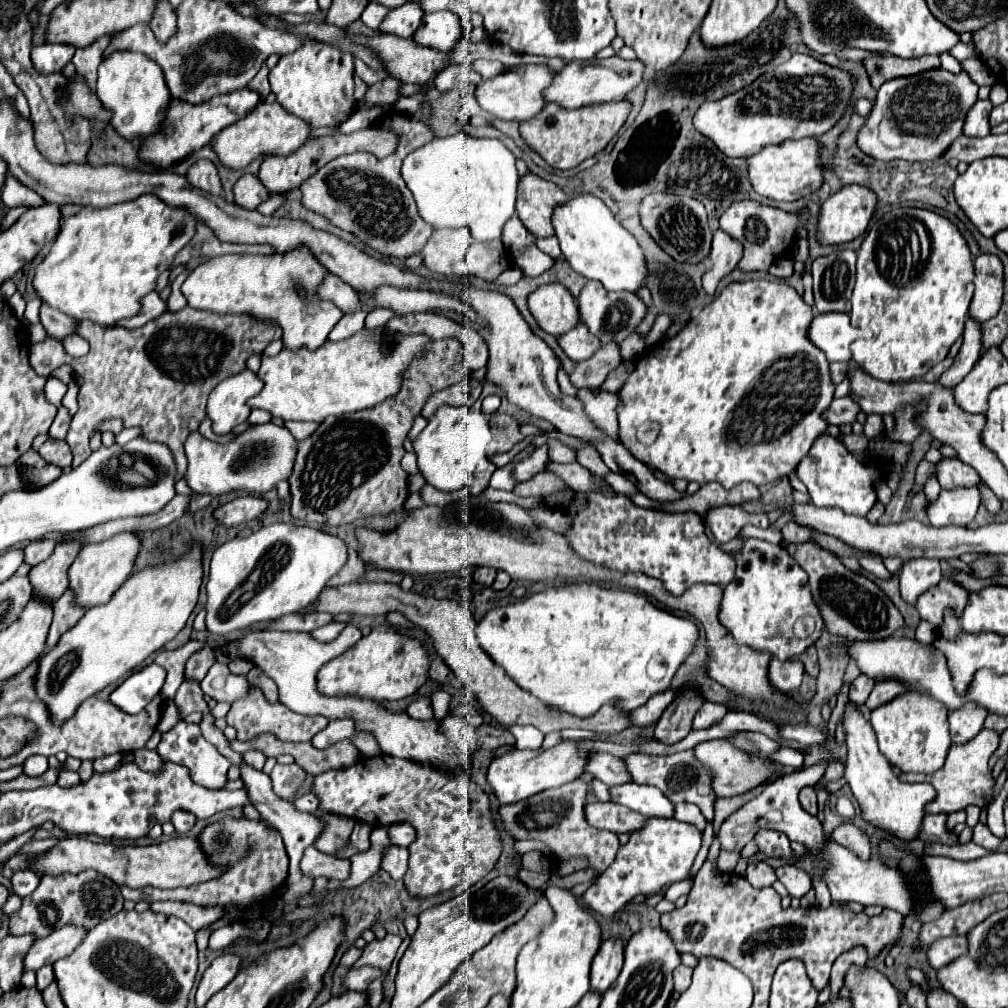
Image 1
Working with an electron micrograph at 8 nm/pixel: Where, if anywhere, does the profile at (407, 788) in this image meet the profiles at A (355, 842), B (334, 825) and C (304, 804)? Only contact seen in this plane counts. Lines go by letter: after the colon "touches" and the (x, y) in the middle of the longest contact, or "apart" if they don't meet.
A: touches (364, 822)
B: touches (339, 815)
C: touches (316, 797)

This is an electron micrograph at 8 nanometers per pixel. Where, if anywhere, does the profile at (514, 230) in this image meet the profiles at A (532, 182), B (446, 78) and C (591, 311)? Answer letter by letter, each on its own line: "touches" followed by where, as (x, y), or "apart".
A: touches (524, 225)
B: apart
C: apart

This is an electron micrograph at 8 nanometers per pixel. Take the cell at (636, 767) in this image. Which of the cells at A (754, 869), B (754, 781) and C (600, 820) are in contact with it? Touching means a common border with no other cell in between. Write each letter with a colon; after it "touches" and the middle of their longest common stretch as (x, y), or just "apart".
A: apart
B: touches (707, 769)
C: apart

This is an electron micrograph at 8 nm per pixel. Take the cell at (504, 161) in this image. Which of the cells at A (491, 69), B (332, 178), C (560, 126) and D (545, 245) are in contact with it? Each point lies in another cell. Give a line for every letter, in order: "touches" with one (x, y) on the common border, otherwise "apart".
A: apart
B: touches (410, 189)
C: apart
D: apart

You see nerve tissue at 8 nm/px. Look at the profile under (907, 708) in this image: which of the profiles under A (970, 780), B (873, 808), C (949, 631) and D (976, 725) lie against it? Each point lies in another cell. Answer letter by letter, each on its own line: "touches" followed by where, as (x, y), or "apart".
A: touches (931, 772)
B: touches (878, 745)
C: apart
D: touches (949, 727)

